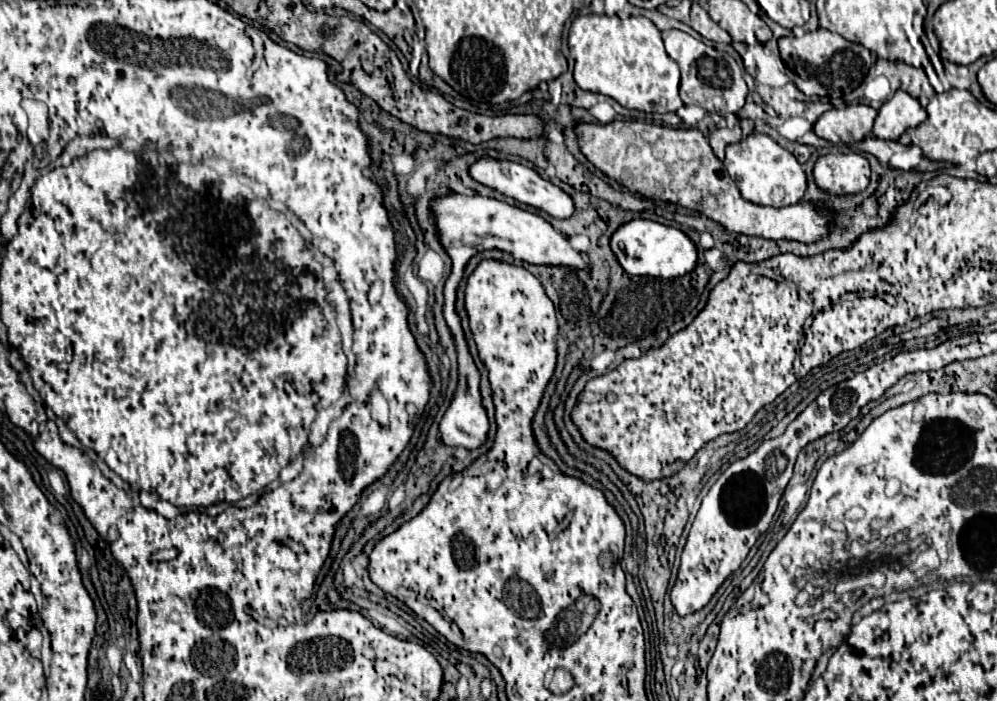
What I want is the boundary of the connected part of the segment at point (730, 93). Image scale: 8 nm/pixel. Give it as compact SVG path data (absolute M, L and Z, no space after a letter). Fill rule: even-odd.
M681 30L663 32L663 40L665 40L667 54L679 64L679 70L681 70L679 88L681 88L681 100L685 106L697 104L707 112L715 112L715 114L737 114L745 106L749 88L743 80L741 68L729 54L723 54L713 46L707 46L705 42L695 40L693 36Z

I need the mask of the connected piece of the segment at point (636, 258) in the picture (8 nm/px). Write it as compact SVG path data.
M637 218L619 226L611 236L611 248L623 270L637 276L679 278L683 274L689 274L697 266L697 246L693 244L693 240L685 232L653 220Z

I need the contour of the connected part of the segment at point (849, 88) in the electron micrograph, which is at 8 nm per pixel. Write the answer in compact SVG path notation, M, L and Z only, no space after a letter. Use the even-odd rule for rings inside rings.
M815 30L807 32L801 38L787 36L779 38L779 52L787 66L789 80L805 94L805 96L827 96L835 108L845 106L845 96L849 96L867 76L869 68L873 66L873 56L867 48L855 42L847 42L839 34L829 30Z

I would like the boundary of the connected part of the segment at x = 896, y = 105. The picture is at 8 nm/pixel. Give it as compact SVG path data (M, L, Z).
M897 90L891 100L887 100L875 118L871 134L881 140L897 140L907 128L921 124L927 118L925 108L903 90Z

